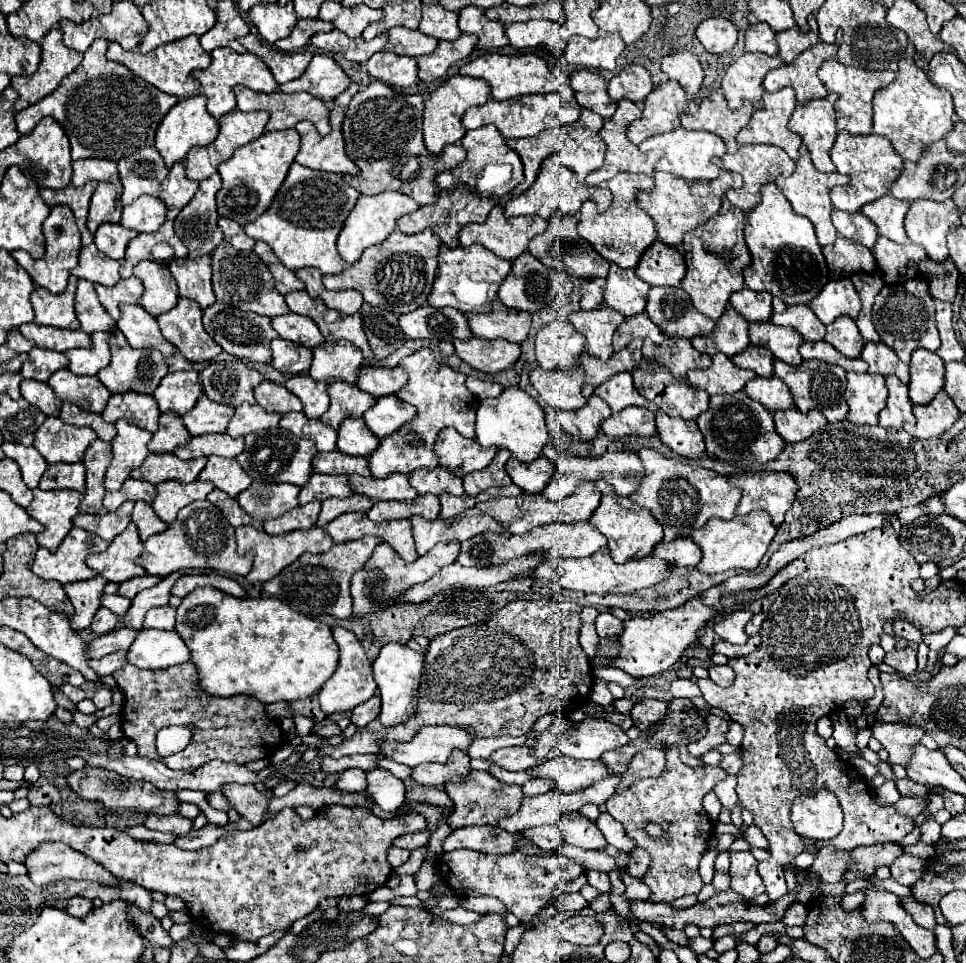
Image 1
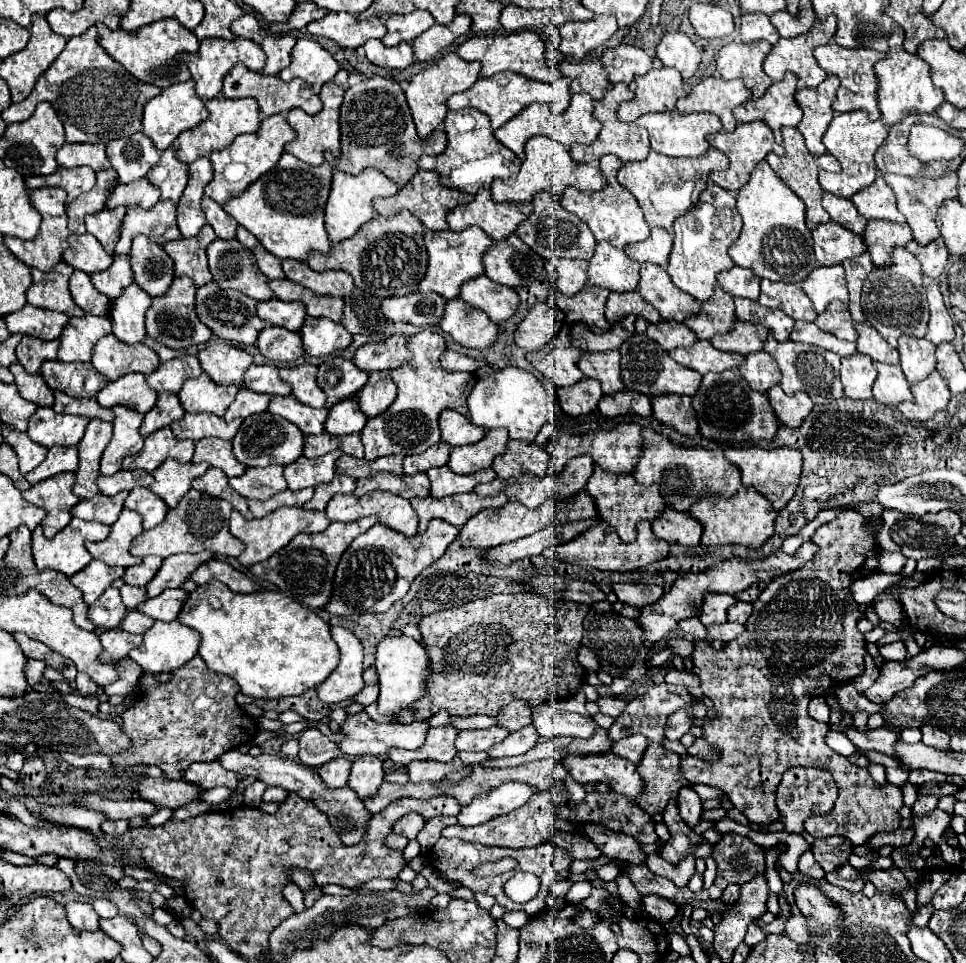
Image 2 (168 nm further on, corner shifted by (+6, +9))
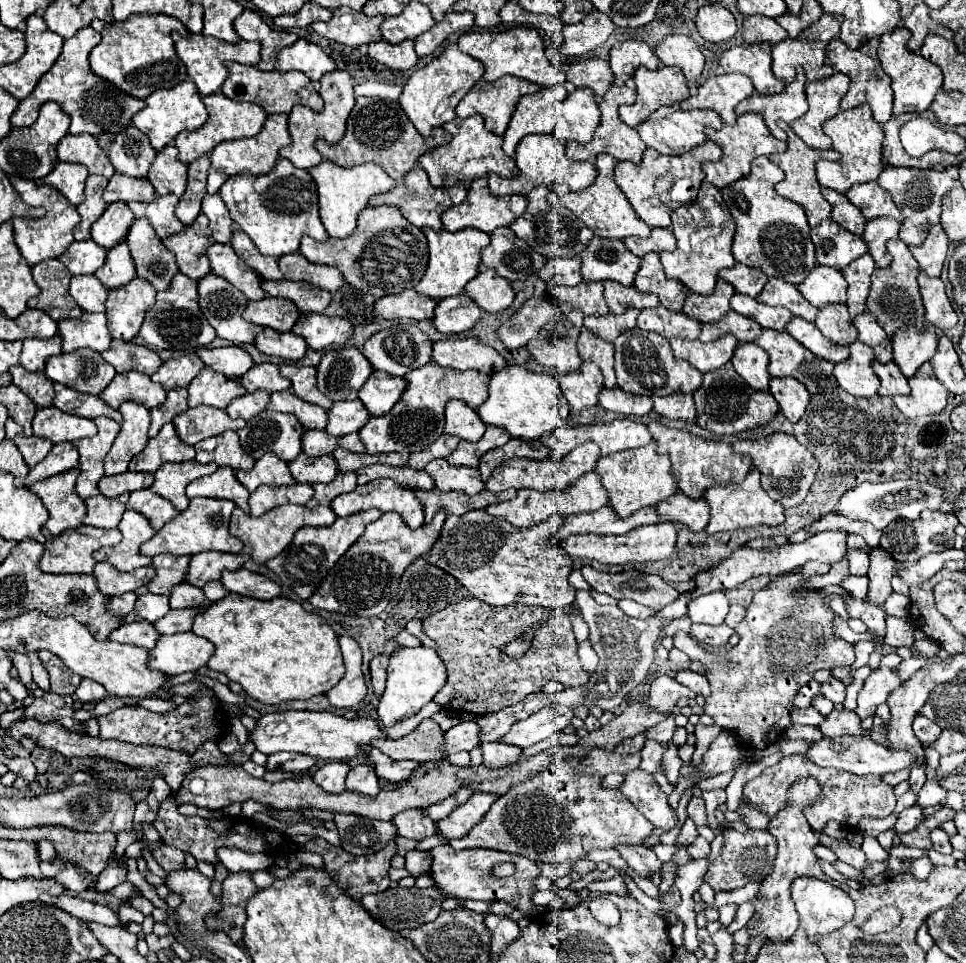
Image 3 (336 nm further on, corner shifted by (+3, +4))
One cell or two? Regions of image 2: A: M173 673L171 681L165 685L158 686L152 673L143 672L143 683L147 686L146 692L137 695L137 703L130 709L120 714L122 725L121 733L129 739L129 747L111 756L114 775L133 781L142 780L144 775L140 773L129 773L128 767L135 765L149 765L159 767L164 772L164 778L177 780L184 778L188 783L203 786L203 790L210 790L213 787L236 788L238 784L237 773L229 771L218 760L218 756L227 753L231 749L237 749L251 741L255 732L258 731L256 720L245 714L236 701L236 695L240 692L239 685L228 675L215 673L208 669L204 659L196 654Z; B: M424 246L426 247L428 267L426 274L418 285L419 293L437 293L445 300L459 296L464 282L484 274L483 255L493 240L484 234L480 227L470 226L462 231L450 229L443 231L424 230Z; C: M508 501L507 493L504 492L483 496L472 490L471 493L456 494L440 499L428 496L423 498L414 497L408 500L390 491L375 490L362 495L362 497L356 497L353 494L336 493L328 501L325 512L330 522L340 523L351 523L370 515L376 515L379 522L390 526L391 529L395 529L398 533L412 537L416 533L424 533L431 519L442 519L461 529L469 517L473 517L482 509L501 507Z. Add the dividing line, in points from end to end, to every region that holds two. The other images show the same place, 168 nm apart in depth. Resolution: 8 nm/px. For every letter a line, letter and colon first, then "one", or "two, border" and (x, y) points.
A: two, border (216, 758), (209, 761), (193, 762), (182, 773), (183, 777)
B: one
C: two, border (409, 500), (418, 518), (417, 532)

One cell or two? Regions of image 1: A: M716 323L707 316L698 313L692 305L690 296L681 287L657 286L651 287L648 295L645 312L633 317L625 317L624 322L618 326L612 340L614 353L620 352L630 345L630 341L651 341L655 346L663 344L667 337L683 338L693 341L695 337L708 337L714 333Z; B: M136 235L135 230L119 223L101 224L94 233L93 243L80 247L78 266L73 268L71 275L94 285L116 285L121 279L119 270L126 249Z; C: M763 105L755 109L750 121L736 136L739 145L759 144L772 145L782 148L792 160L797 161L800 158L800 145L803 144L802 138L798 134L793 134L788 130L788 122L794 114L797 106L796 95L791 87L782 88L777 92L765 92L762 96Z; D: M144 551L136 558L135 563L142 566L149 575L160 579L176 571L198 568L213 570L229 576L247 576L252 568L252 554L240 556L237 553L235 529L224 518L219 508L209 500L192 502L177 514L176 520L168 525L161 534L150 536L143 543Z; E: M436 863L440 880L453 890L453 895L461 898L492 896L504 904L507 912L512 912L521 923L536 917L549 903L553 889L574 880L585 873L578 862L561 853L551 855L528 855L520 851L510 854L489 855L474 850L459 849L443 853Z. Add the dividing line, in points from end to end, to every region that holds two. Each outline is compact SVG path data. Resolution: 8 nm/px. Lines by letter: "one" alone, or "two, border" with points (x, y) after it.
A: two, border (644, 313), (656, 325), (666, 337)
B: two, border (93, 242), (106, 255), (114, 259), (122, 259)
C: one
D: one
E: one

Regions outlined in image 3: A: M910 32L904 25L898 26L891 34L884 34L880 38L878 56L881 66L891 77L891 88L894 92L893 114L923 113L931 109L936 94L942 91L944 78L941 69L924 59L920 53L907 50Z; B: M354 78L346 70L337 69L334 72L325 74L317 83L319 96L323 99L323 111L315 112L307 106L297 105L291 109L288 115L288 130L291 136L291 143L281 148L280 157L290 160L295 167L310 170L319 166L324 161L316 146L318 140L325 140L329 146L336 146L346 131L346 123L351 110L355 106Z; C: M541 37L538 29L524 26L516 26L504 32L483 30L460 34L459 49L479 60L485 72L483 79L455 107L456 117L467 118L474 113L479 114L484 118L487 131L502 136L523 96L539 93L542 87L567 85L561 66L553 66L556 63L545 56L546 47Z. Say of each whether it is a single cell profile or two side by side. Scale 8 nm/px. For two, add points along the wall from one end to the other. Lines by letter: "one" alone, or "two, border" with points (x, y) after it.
A: one
B: one
C: two, border (483, 79), (492, 82), (502, 75), (510, 74), (537, 83), (541, 87)

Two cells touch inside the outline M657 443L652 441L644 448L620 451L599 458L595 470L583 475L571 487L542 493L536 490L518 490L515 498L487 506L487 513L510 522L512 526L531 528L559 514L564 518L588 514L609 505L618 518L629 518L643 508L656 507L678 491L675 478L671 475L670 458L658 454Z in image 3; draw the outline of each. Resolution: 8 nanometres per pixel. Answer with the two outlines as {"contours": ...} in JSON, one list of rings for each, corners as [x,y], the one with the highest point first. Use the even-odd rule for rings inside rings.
{"contours":[[[[652,441],[644,448],[620,451],[599,458],[595,472],[598,474],[608,496],[608,505],[618,518],[629,518],[643,508],[656,507],[678,491],[675,478],[671,475],[670,458],[658,454],[657,443]]],[[[595,471],[583,475],[571,487],[564,490],[552,490],[551,492],[542,493],[536,490],[522,489],[518,490],[515,498],[499,504],[487,506],[487,513],[510,522],[512,526],[520,528],[531,528],[537,524],[551,518],[554,514],[559,514],[564,518],[572,515],[588,514],[608,505],[608,496],[598,474]]]]}

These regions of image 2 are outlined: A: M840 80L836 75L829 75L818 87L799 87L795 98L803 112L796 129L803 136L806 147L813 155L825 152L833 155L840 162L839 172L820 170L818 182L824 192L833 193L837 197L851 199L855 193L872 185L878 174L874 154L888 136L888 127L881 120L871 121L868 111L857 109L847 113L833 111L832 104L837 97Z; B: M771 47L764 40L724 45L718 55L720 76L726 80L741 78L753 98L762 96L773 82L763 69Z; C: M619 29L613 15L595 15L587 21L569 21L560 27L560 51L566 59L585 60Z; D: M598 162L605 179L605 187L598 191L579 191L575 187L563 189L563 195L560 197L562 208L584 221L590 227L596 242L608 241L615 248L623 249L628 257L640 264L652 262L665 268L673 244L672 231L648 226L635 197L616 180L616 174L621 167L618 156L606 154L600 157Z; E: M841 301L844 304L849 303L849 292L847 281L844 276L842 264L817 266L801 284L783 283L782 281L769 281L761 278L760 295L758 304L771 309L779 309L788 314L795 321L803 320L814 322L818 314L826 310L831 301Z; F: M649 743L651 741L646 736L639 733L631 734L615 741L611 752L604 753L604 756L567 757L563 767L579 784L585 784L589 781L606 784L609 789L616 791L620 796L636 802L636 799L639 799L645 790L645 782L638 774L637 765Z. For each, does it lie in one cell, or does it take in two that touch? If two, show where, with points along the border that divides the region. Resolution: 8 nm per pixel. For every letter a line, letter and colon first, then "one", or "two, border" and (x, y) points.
A: two, border (835, 112), (822, 133), (822, 142), (827, 151)
B: one
C: one
D: two, border (651, 228), (644, 240), (629, 242), (624, 249)
E: two, border (800, 285), (800, 288), (811, 302), (812, 307), (819, 313)
F: two, border (611, 752), (631, 760), (636, 766)

